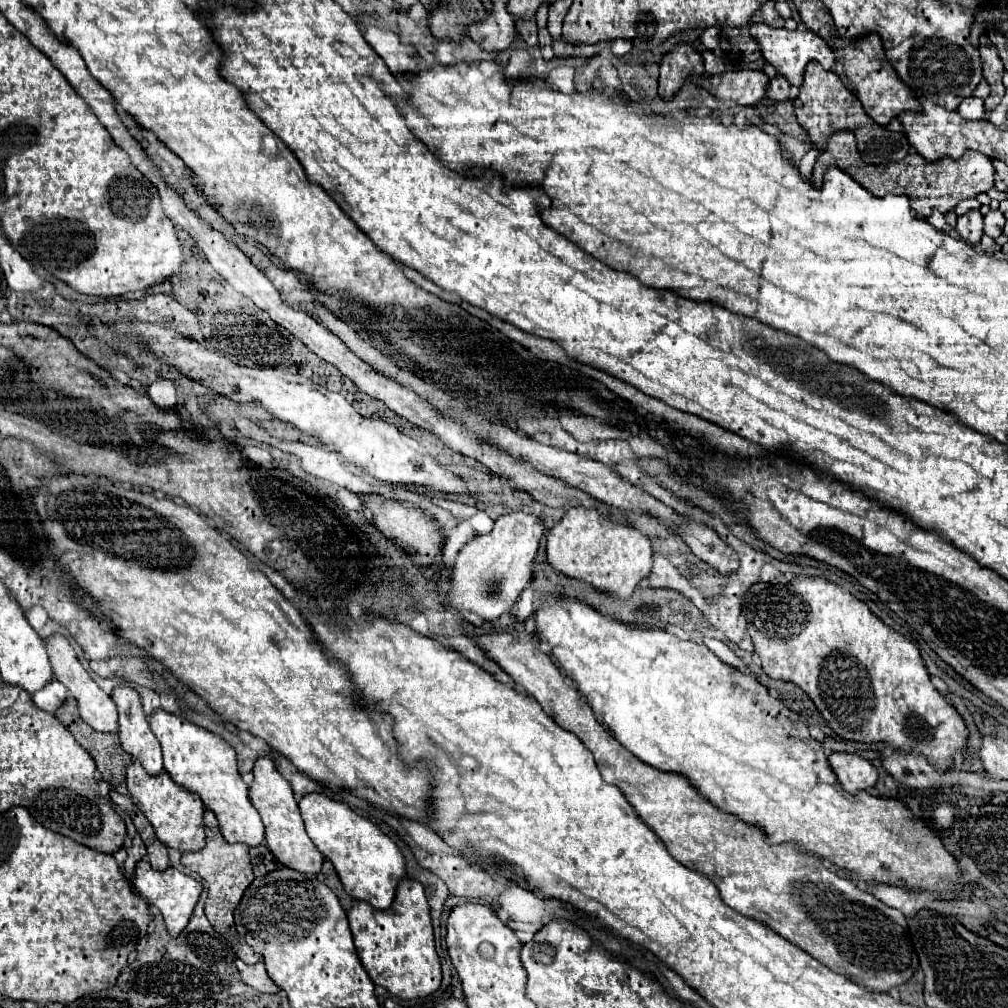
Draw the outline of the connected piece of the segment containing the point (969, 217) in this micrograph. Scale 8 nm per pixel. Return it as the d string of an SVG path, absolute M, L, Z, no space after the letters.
M971 211L963 217L959 217L957 221L957 233L963 241L967 241L969 245L975 245L981 241L983 237L983 217L979 211Z

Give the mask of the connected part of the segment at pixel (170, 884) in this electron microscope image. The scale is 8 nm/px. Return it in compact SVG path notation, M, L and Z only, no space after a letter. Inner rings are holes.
M147 861L137 863L133 885L147 903L159 907L159 911L163 913L163 919L167 923L169 935L173 935L173 937L177 937L185 929L185 925L187 925L197 901L199 901L199 895L203 891L203 885L199 881L195 881L193 877L189 877L173 867L167 867L165 871L155 871Z

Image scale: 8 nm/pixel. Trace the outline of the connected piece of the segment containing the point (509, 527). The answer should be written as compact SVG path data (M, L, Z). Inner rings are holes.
M507 513L507 515L501 515L495 521L495 527L493 527L491 533L471 539L459 551L455 567L453 567L455 571L453 571L453 581L451 581L451 591L449 591L449 597L447 597L447 605L451 609L459 611L459 613L475 613L477 617L481 617L485 621L497 621L499 615L509 613L509 609L513 607L513 603L519 597L519 593L531 581L533 561L535 561L543 531L545 531L545 525L543 525L543 521L537 515L529 515L529 513Z

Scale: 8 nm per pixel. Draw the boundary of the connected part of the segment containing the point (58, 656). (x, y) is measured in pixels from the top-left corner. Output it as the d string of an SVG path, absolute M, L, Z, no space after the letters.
M53 633L45 639L45 649L47 649L47 655L49 655L49 661L51 661L51 667L53 667L53 675L57 681L61 681L69 693L75 697L77 701L77 707L79 707L79 715L81 719L91 725L95 731L105 731L105 733L113 733L117 731L117 709L113 705L113 699L91 679L91 675L85 671L85 667L79 663L79 659L75 657L75 651L73 647L69 645L69 641L59 635L59 633Z

